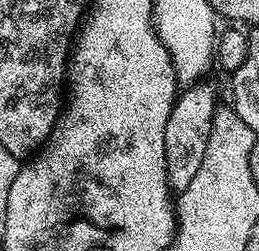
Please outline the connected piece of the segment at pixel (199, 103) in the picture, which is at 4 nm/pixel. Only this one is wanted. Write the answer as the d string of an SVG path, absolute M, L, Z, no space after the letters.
M201 81L185 86L177 94L176 104L170 109L170 117L166 117L166 177L173 193L185 191L198 177L198 169L202 169L202 157L206 157L206 145L210 141L210 129L216 116L218 100L216 91Z

